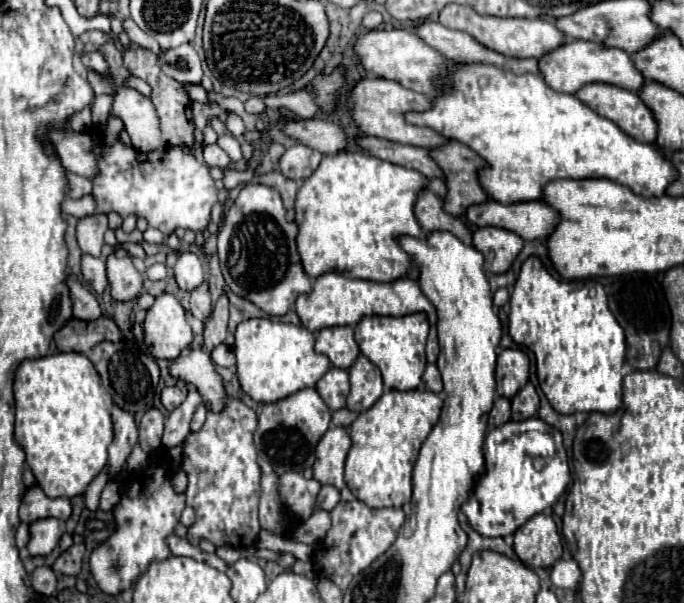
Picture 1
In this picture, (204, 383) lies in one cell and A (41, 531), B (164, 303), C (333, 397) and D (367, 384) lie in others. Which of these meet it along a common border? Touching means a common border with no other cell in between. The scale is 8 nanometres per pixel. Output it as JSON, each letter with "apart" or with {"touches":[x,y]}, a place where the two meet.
{"A":"apart","B":{"touches":[179,355]},"C":"apart","D":"apart"}

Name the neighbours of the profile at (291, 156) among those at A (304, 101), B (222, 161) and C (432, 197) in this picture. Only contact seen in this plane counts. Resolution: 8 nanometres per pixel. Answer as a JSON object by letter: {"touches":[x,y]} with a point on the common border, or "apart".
{"A":"apart","B":"apart","C":"apart"}

